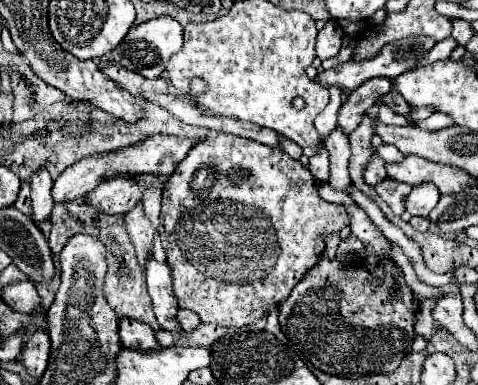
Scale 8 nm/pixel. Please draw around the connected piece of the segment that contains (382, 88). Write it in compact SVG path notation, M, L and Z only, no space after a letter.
M375 78L363 82L355 92L351 92L349 100L339 110L339 120L337 126L343 130L345 136L349 136L361 122L363 114L377 102L379 96L387 94L391 90L391 80L389 78Z

